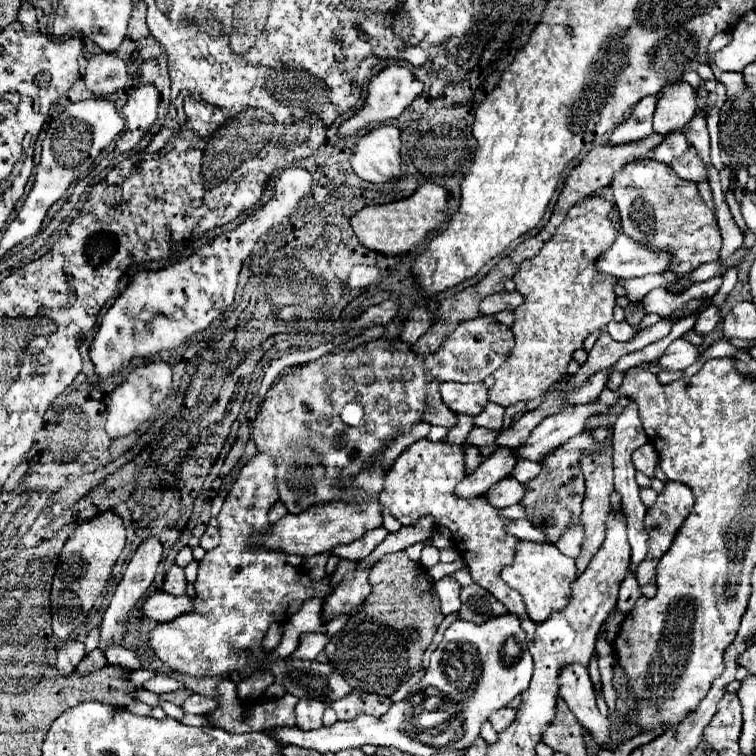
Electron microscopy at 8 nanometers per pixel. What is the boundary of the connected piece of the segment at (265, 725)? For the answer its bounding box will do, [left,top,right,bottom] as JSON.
[208,680,298,734]

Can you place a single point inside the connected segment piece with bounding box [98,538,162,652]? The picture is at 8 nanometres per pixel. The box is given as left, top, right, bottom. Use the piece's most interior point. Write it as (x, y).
(142, 568)

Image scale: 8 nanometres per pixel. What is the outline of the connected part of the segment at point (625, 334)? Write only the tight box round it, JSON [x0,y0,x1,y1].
[607,321,637,342]

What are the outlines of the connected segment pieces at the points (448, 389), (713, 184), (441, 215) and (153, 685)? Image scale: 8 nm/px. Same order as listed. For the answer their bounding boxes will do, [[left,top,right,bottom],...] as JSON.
[[440,382,488,416],[710,166,744,262],[350,182,448,256],[144,674,184,694]]

